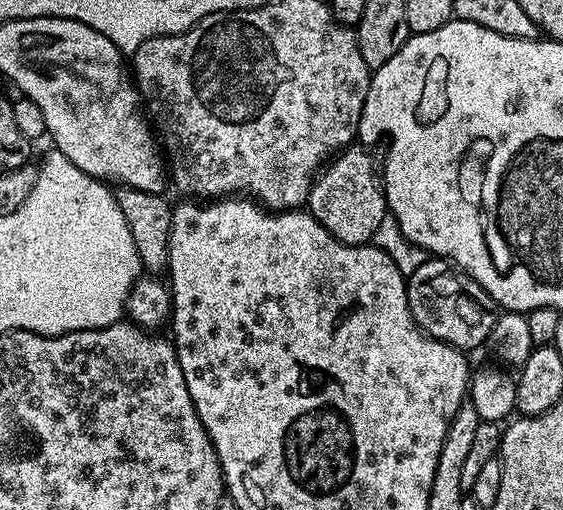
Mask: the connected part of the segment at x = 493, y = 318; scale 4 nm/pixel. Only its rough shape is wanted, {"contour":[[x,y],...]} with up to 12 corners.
{"contour":[[445,258],[409,273],[410,313],[434,340],[483,347],[494,299]]}

